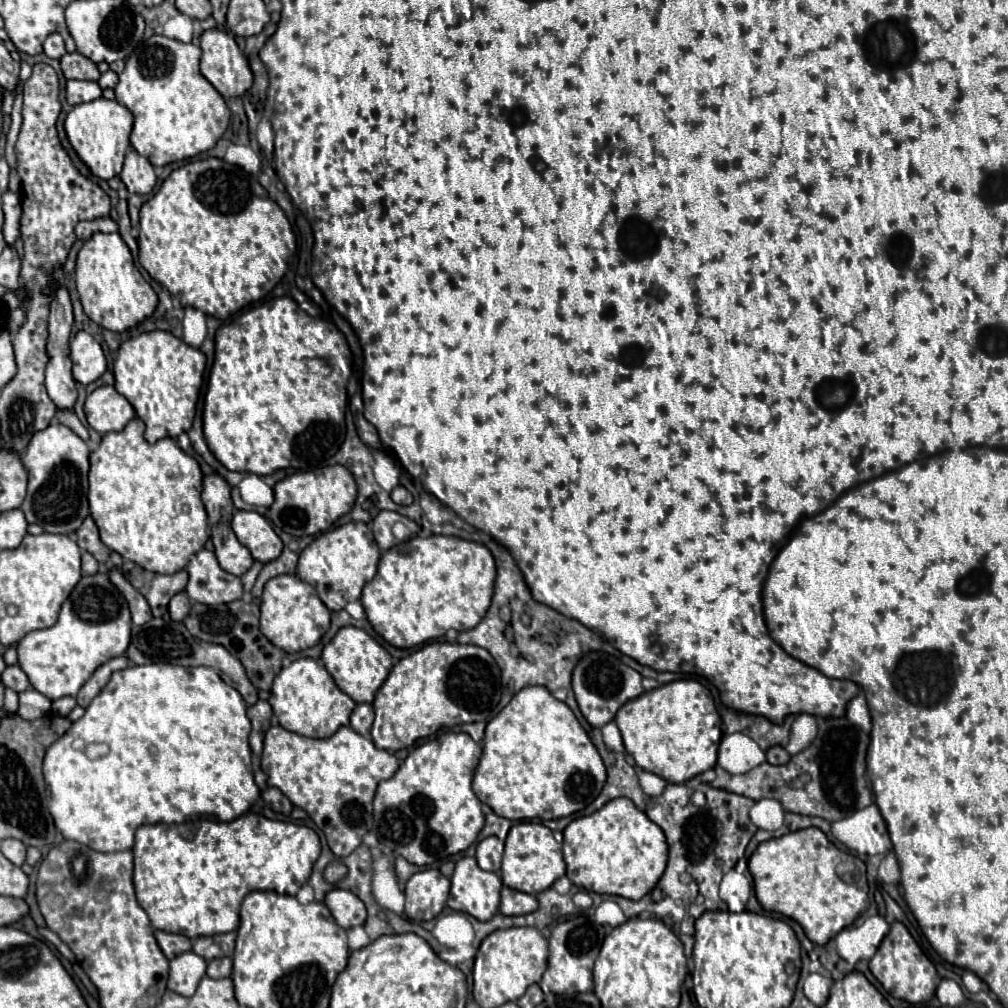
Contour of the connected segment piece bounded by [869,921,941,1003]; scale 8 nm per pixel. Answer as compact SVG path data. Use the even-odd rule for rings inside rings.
M895 921L891 925L889 935L881 941L881 947L869 961L869 969L875 975L875 979L885 987L887 993L891 993L897 999L909 1001L909 1003L927 1003L933 999L937 983L941 977L937 975L933 963L925 957L925 953L919 949L911 933L905 929L903 923Z

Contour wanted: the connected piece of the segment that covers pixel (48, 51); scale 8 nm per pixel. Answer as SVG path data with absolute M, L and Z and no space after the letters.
M51 33L51 35L47 37L47 41L43 43L43 51L45 51L45 55L51 57L51 59L61 59L61 57L67 53L67 51L65 51L65 45L63 45L63 39L61 39L59 33Z

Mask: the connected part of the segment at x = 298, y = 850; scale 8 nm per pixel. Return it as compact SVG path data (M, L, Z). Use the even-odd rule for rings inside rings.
M245 813L229 823L203 819L181 825L141 825L133 845L137 903L149 915L151 925L167 933L181 933L189 939L229 933L239 927L239 907L247 893L277 891L281 895L297 895L301 885L307 883L319 851L319 837L313 829L289 821L271 821L255 813Z

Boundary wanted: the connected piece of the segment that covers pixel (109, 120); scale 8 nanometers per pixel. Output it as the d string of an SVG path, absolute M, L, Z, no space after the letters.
M105 97L75 105L65 119L65 133L71 147L75 149L79 159L89 167L89 171L105 181L121 173L123 159L129 149L131 129L133 129L133 115L115 99L109 101Z

